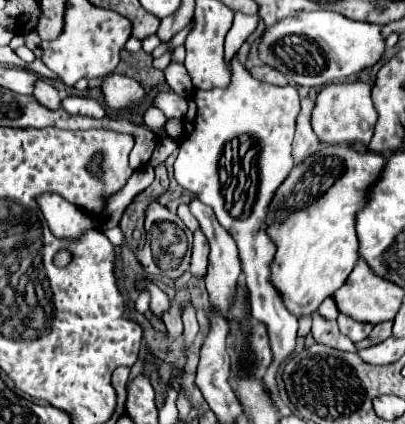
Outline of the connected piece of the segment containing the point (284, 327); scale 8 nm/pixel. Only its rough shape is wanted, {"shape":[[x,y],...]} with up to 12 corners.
{"shape":[[294,85],[194,89],[176,181],[234,237],[278,395],[298,321],[270,283],[268,203],[294,167]]}

